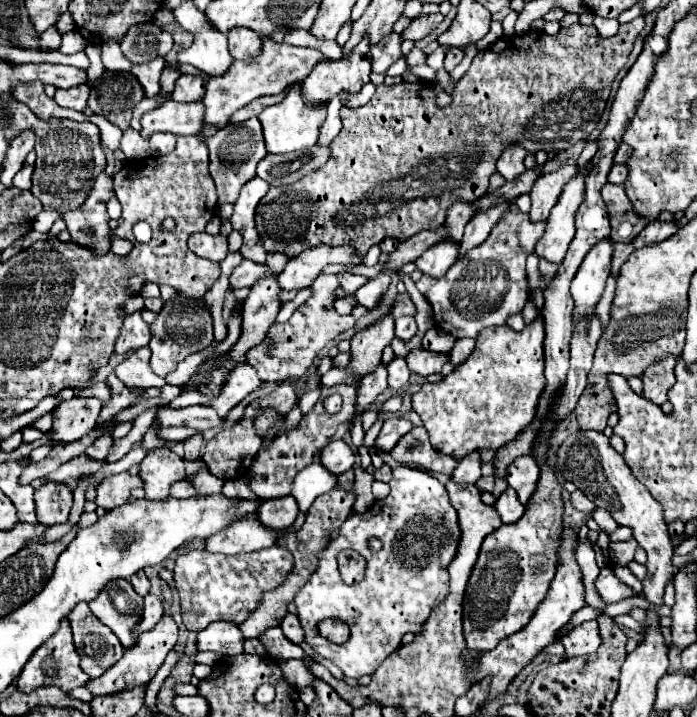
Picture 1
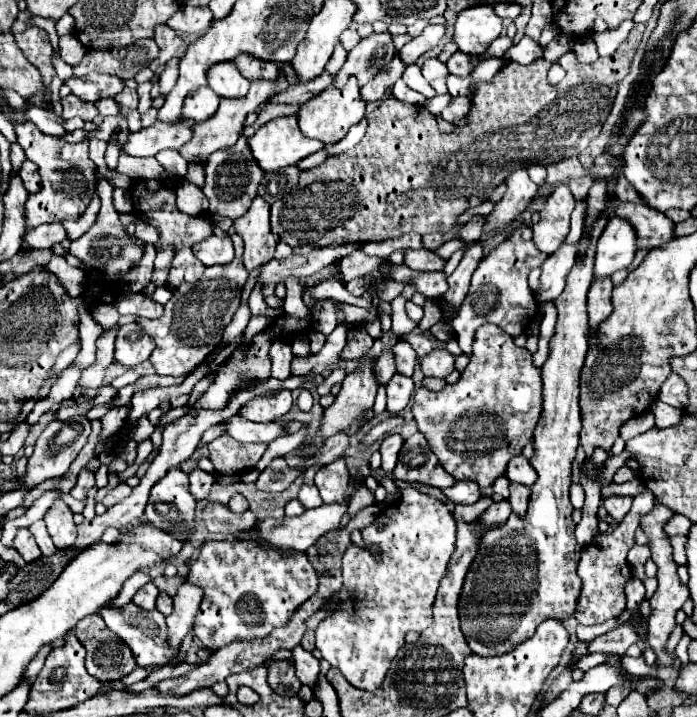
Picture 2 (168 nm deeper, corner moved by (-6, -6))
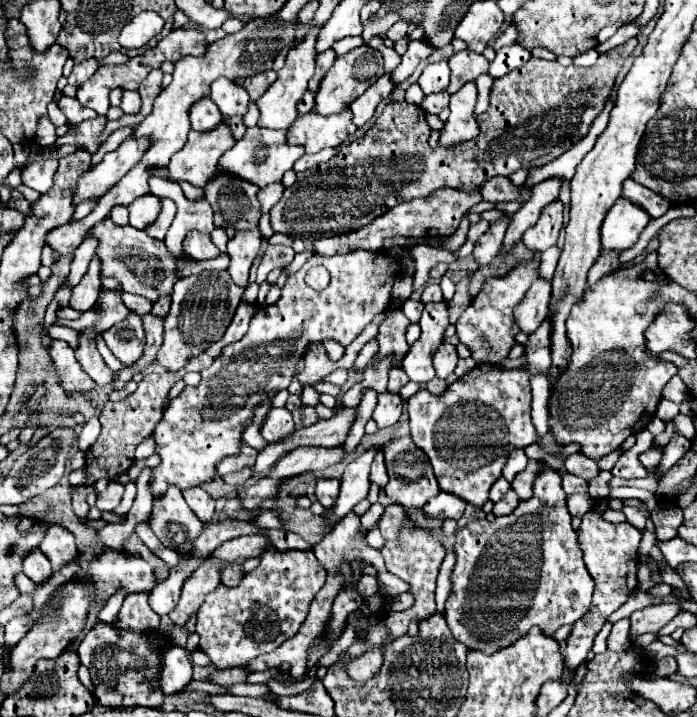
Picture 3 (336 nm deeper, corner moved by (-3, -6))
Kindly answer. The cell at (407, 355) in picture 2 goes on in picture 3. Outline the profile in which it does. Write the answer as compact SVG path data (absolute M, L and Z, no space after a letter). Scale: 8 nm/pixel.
M392 368L392 370L390 370L388 390L390 390L392 394L398 394L398 392L400 392L400 388L402 388L406 382L408 382L408 376L404 376L402 368Z

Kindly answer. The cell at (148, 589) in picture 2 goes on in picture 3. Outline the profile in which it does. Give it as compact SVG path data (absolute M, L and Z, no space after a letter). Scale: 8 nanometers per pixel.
M126 596L116 622L118 630L146 632L146 630L156 630L158 626L160 626L160 616L150 608L148 596Z

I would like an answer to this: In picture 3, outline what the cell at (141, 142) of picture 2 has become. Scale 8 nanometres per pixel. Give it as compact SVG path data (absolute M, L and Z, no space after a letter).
M128 138L120 148L108 152L100 164L92 166L88 172L84 172L84 176L80 176L74 192L74 204L102 198L140 160L144 148L148 148L148 140Z

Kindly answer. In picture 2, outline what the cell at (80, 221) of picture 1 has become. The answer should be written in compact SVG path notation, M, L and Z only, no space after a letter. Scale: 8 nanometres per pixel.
M101 178L99 184L97 184L97 196L101 200L101 210L97 214L97 220L95 224L75 242L71 242L71 248L69 248L69 254L73 254L75 258L79 258L83 264L91 266L91 268L99 268L99 270L105 270L105 278L107 280L119 280L125 276L125 272L129 268L133 268L141 256L143 256L143 248L145 244L143 242L137 242L137 244L131 244L125 236L125 228L123 224L119 222L119 214L115 210L115 204L113 204L113 186Z

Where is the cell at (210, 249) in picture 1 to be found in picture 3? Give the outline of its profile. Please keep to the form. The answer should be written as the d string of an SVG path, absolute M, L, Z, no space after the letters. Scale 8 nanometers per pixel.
M192 230L186 234L182 244L184 244L184 252L188 252L194 260L212 260L220 254L218 248L212 244L208 232Z

